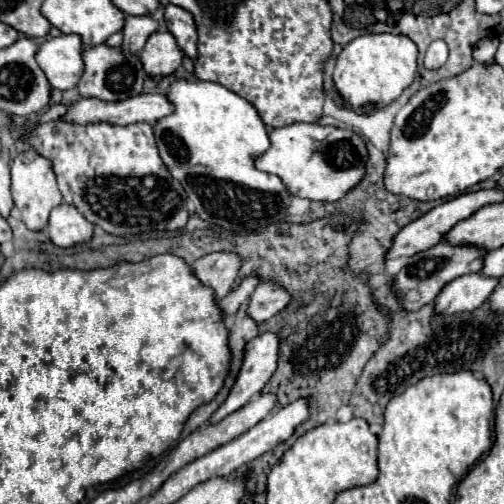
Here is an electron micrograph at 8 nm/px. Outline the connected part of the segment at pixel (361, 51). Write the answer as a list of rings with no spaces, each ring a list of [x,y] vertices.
[[[364,34],[342,48],[334,68],[334,86],[348,106],[360,108],[364,104],[388,106],[416,76],[418,48],[408,36],[400,34]]]

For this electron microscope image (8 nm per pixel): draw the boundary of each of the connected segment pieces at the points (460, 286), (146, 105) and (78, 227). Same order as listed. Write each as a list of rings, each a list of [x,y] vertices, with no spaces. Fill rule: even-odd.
[[[472,274],[472,276],[460,276],[460,280],[452,280],[452,284],[446,284],[436,298],[436,312],[438,314],[456,314],[456,312],[472,312],[484,304],[490,294],[494,292],[500,278],[484,276],[484,274]]]
[[[140,94],[116,102],[80,98],[78,102],[68,104],[68,112],[62,116],[62,120],[70,124],[96,124],[96,122],[120,126],[134,122],[154,124],[156,120],[168,116],[172,110],[174,108],[164,94]]]
[[[60,204],[50,212],[48,236],[56,246],[70,248],[74,244],[86,242],[92,238],[92,232],[94,232],[94,224],[90,224],[70,204]]]

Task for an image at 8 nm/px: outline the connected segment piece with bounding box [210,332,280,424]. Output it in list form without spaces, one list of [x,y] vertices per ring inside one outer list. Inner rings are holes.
[[[264,332],[248,342],[240,374],[226,402],[214,412],[210,420],[212,424],[220,422],[224,416],[230,416],[232,412],[236,412],[236,408],[242,408],[244,404],[248,404],[248,400],[256,392],[262,392],[266,382],[276,372],[278,352],[280,352],[280,338],[276,336],[276,332]]]

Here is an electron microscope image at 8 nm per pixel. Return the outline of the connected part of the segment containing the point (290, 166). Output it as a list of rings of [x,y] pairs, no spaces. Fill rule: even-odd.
[[[298,122],[284,128],[272,128],[268,136],[272,146],[262,156],[258,156],[254,164],[262,172],[280,176],[292,196],[336,202],[364,176],[368,152],[364,140],[356,132],[348,132],[334,126]]]

